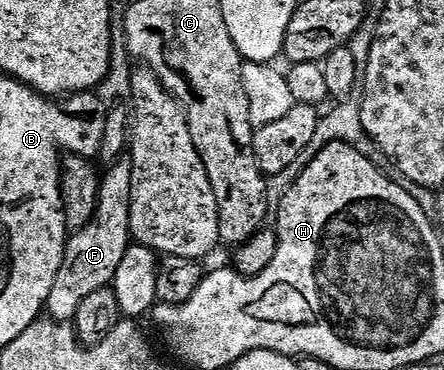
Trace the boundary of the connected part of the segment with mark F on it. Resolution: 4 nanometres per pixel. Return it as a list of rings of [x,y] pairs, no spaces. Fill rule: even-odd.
[[[118,157],[105,168],[106,171],[101,172],[96,213],[92,213],[92,221],[88,221],[84,229],[73,232],[67,238],[62,268],[60,273],[56,273],[56,281],[52,281],[52,293],[45,306],[49,318],[55,321],[73,320],[76,309],[80,309],[82,302],[91,293],[113,284],[116,269],[120,269],[120,260],[132,246],[130,206],[133,168],[134,163],[131,159]]]

